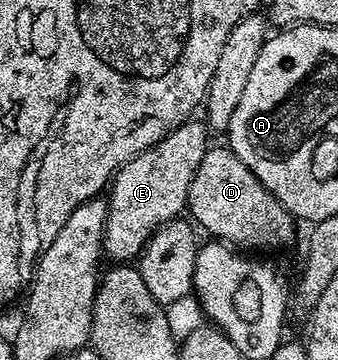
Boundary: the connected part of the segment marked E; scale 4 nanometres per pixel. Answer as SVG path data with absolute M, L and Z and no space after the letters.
M202 119L186 120L177 130L173 130L161 142L157 142L140 156L135 156L115 173L109 184L107 200L107 221L103 231L103 256L111 262L131 262L136 259L151 241L151 236L162 224L182 217L187 207L189 186L193 182L193 174L197 174L197 166L201 166L201 158L205 158L209 147L209 129Z

